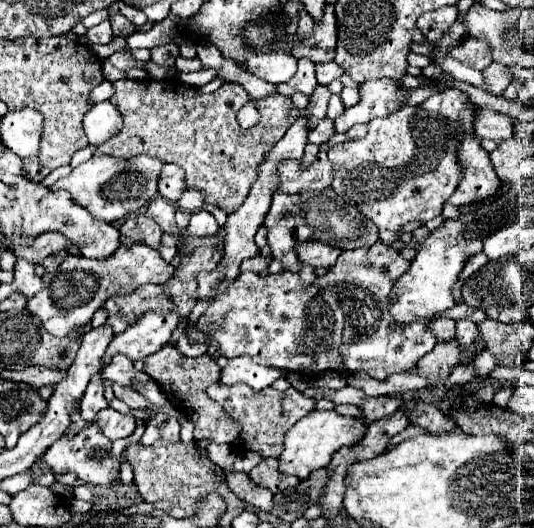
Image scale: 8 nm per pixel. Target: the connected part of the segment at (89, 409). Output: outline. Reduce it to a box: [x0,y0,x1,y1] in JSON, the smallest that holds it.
[81,372,109,420]

